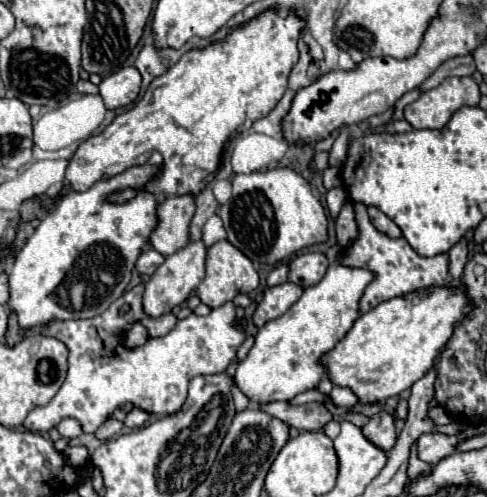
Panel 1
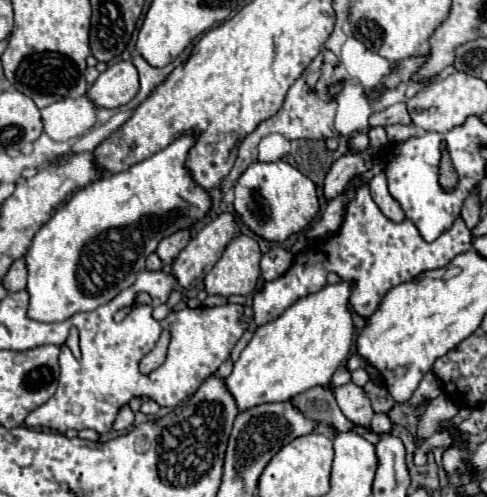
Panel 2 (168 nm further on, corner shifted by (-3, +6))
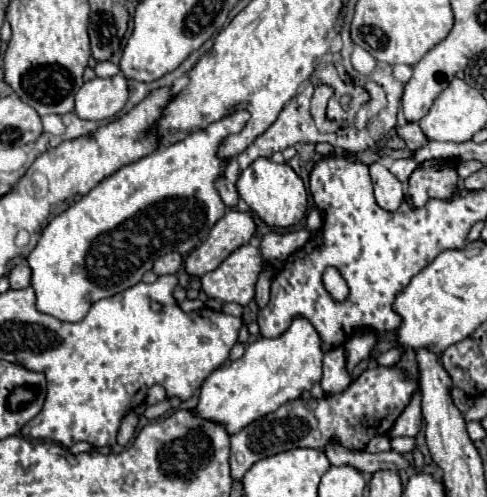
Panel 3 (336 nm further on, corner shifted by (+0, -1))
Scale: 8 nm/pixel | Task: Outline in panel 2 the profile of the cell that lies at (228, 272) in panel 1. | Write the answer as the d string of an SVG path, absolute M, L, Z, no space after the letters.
M236 235L206 275L206 293L222 297L252 293L260 277L260 257L260 247L252 237Z

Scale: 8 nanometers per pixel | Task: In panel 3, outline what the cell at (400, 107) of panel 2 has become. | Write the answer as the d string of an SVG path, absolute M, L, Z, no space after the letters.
M405 124L403 128L397 128L397 134L405 140L409 150L419 150L423 144L427 144L427 136L419 128L419 124Z

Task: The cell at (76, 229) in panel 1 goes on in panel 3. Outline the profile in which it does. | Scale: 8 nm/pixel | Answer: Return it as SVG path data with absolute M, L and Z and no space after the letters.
M237 110L175 144L159 146L153 154L125 164L115 174L101 180L89 194L55 216L41 232L41 238L33 252L27 256L27 262L33 270L31 286L37 294L37 310L43 314L51 314L63 322L79 322L97 300L119 294L141 282L141 276L151 270L153 262L159 256L165 256L167 252L179 252L183 256L193 252L203 240L207 240L211 228L227 212L215 188L215 182L225 174L229 162L219 158L217 150L229 134L241 132L247 120L249 112Z

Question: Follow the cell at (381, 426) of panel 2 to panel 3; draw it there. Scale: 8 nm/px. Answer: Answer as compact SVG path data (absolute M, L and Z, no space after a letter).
M391 438L391 444L397 444L399 454L407 454L415 450L415 438Z

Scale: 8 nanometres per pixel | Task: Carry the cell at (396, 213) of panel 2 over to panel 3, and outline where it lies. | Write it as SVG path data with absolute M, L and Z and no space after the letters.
M373 162L369 168L371 168L377 204L383 210L395 212L399 208L399 204L403 202L403 184L381 162Z

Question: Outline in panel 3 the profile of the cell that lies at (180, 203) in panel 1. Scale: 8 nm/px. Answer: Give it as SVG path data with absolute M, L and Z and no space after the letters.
M167 254L167 256L161 256L159 260L155 260L153 272L157 276L165 276L165 274L175 274L179 268L181 268L181 256L179 254Z

